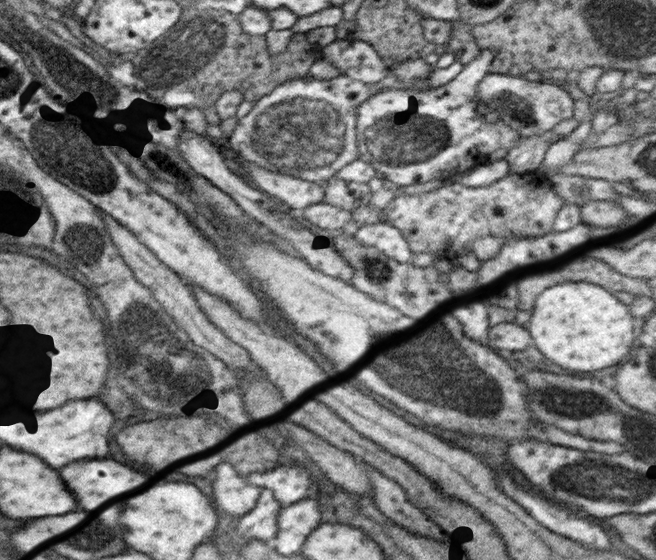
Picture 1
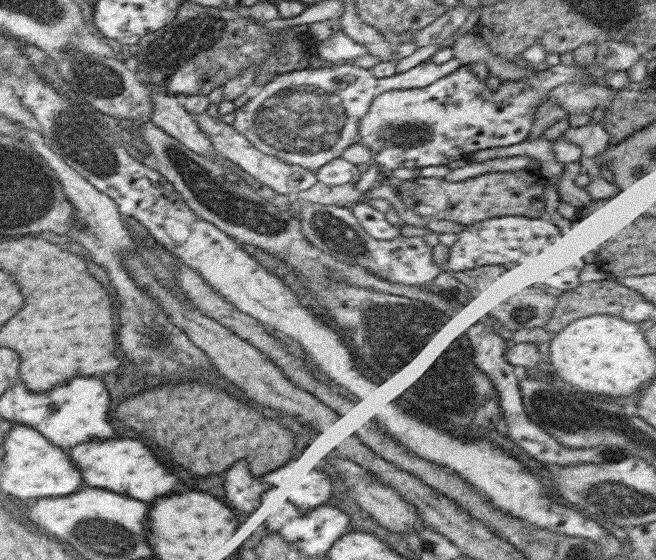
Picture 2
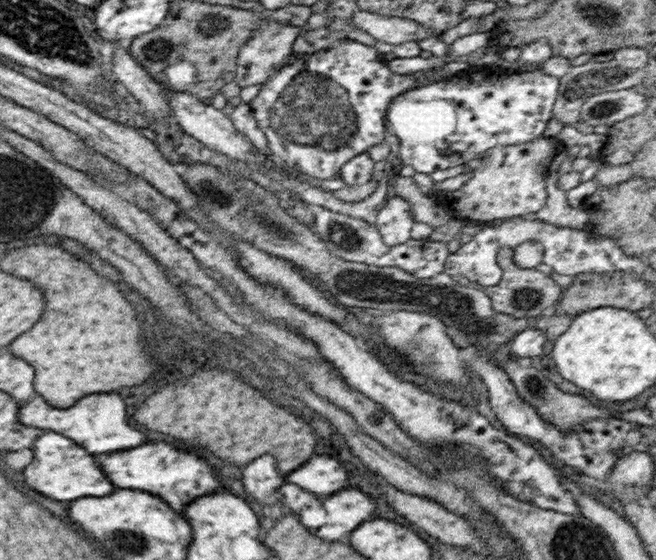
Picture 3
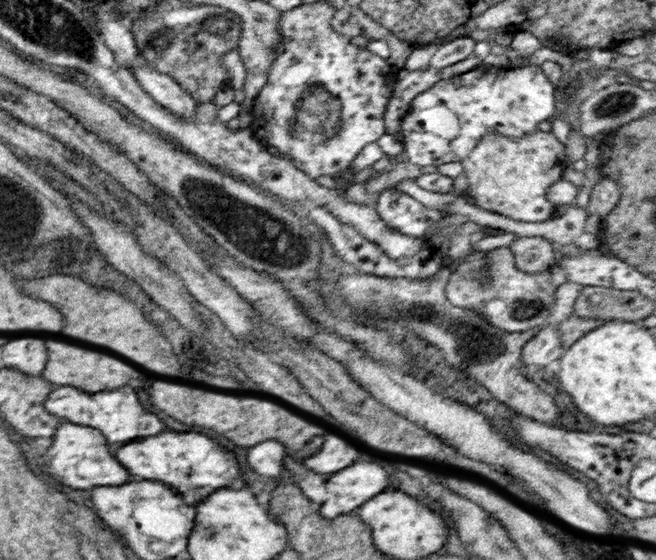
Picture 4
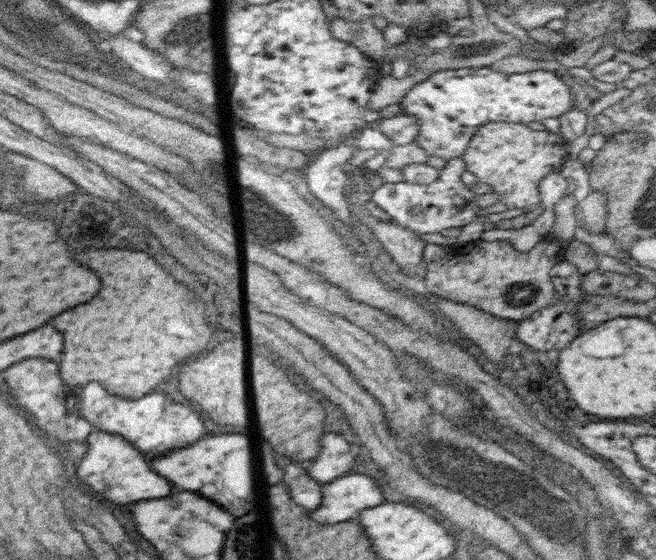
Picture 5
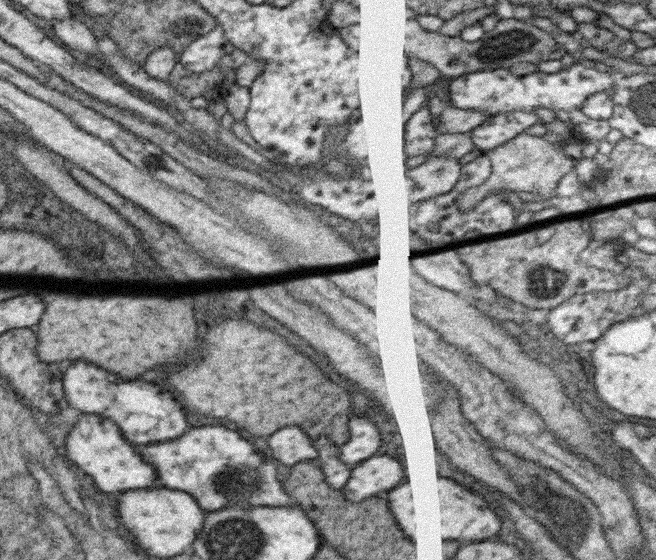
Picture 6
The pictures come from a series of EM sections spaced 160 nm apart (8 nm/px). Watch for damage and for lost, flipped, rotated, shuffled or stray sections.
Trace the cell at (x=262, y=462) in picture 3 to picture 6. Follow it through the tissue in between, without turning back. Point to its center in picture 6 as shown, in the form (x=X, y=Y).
(x=290, y=446)

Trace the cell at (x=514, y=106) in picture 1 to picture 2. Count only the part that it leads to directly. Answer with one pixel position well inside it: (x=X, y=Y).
(x=576, y=98)

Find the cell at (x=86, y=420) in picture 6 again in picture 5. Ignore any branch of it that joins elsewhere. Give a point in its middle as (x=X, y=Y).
(x=113, y=466)

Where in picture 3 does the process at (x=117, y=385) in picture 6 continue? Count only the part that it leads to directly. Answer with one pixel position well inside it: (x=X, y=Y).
(x=98, y=423)

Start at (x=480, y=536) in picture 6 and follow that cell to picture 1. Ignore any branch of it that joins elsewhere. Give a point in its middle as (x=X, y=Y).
(x=349, y=559)

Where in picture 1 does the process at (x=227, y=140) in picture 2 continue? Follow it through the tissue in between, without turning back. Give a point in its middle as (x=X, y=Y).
(x=299, y=194)

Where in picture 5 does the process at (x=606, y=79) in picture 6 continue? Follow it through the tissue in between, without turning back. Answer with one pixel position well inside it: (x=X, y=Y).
(x=449, y=105)

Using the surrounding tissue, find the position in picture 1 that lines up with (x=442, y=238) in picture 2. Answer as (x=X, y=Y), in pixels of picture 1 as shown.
(x=460, y=255)

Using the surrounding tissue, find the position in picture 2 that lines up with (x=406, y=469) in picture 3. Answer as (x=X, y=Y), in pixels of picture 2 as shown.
(x=407, y=475)

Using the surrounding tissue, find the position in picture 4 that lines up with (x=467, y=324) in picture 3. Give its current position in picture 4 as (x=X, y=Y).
(x=466, y=345)

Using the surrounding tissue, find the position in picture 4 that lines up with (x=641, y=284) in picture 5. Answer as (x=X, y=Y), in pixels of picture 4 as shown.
(x=651, y=291)

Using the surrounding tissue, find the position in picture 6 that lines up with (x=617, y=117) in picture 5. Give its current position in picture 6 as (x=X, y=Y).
(x=625, y=120)

